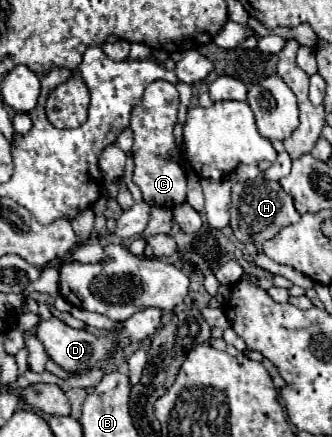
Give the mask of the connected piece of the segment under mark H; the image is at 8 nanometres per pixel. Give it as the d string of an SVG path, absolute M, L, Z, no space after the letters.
M258 175L252 181L234 183L230 215L232 215L230 217L230 227L236 235L236 239L242 241L242 243L246 243L246 241L264 243L264 241L272 239L286 225L292 225L292 223L300 221L300 213L294 209L292 197L280 187L278 181L264 179L262 175Z

